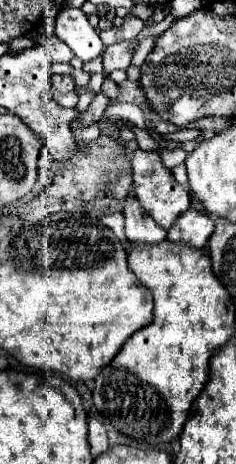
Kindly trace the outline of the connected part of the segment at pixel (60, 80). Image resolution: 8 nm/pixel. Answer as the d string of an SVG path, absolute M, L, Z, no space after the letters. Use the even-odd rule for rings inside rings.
M54 74L52 76L52 84L54 84L54 90L66 94L66 92L72 92L76 88L74 84L74 78L70 74Z

